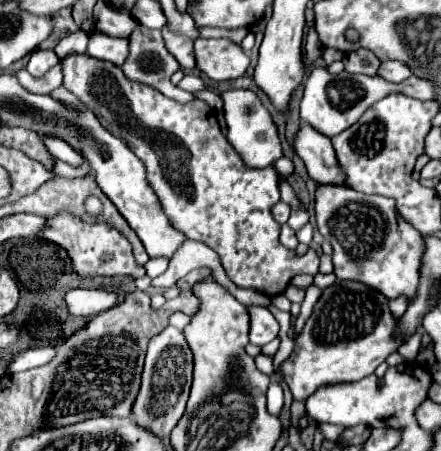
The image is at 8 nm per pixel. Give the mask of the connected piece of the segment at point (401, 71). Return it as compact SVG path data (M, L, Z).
M392 60L390 62L382 62L380 68L378 68L378 72L376 72L376 76L384 78L388 82L394 82L394 84L410 78L410 74L412 72L408 70L408 66L402 66L402 62L392 62Z

